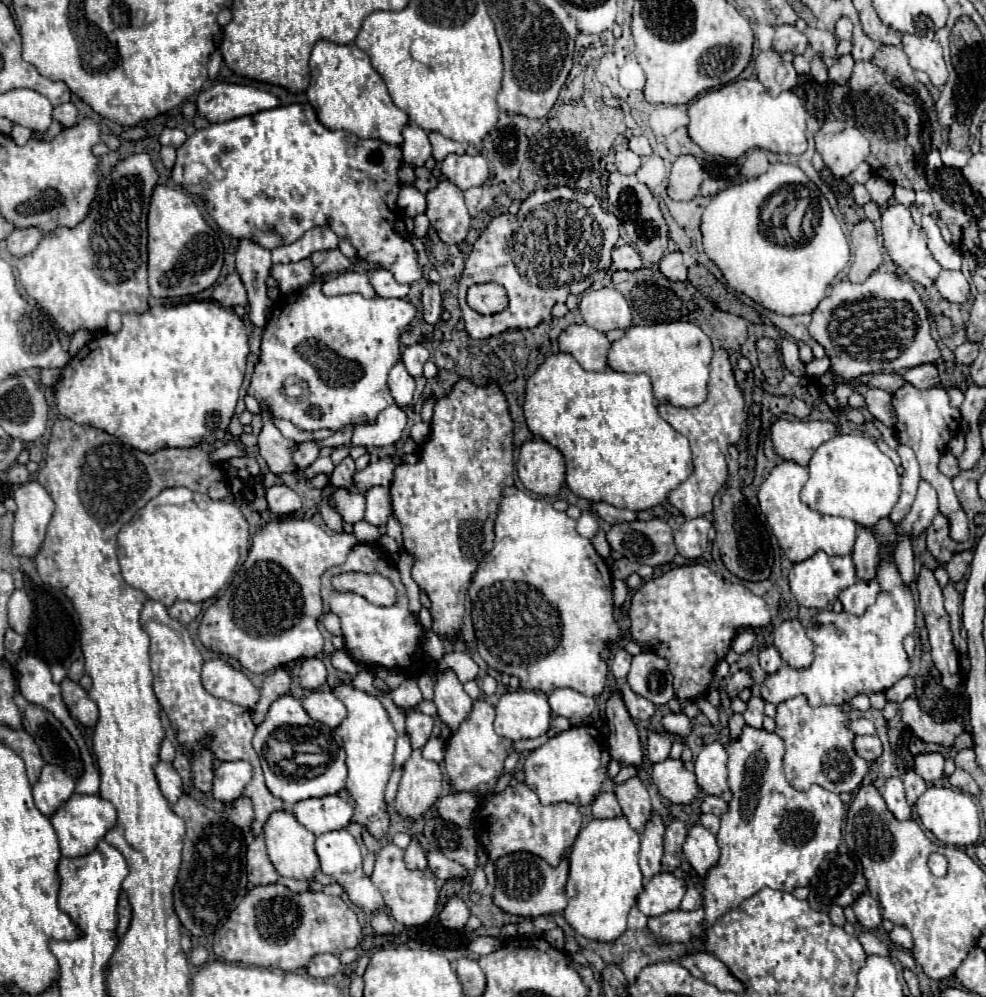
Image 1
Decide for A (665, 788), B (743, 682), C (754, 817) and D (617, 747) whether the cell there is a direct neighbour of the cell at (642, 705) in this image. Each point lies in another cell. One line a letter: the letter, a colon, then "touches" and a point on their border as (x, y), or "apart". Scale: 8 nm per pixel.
A: apart
B: apart
C: apart
D: touches (626, 708)

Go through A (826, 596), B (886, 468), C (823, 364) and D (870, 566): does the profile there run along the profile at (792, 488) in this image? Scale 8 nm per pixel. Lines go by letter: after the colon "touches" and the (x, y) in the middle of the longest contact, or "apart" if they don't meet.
A: touches (825, 552)
B: touches (817, 510)
C: apart
D: touches (855, 540)

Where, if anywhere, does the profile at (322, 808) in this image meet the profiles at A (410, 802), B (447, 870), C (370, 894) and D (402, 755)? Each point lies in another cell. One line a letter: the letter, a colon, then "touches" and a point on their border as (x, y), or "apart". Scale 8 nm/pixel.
A: apart
B: apart
C: touches (330, 830)
D: apart

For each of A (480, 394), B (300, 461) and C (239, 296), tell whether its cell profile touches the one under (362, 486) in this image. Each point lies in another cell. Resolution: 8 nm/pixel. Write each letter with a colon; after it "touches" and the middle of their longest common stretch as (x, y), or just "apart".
A: touches (392, 476)
B: apart
C: apart

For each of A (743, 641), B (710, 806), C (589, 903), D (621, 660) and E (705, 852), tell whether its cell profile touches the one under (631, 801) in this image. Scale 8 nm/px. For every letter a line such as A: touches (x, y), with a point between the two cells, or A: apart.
A: apart
B: apart
C: touches (630, 826)
D: apart
E: apart

